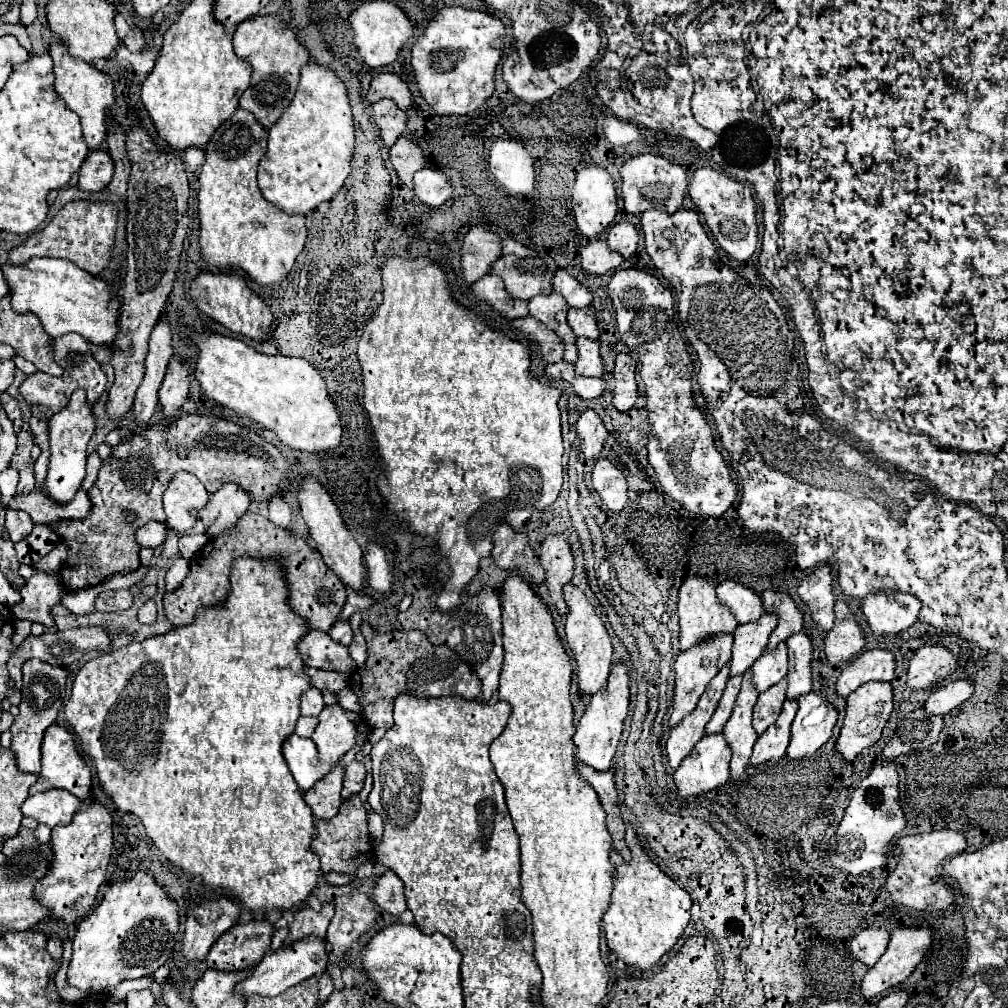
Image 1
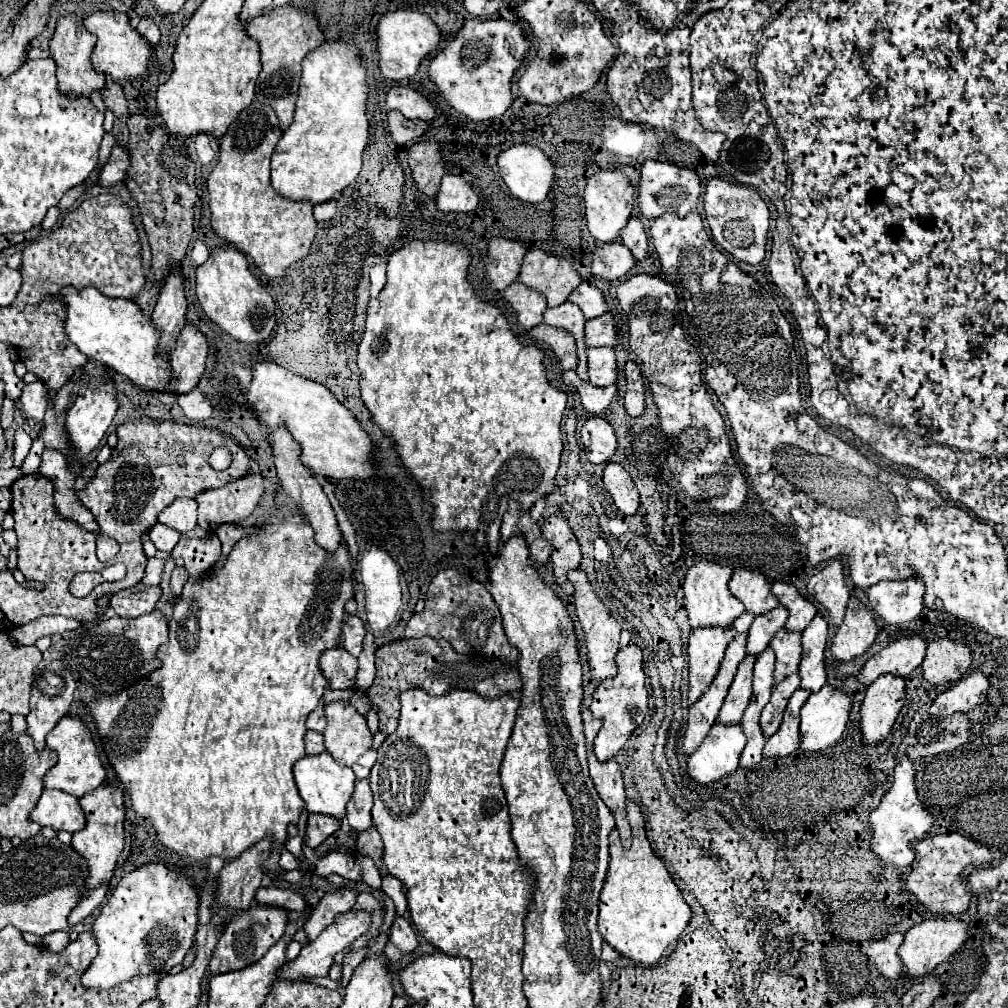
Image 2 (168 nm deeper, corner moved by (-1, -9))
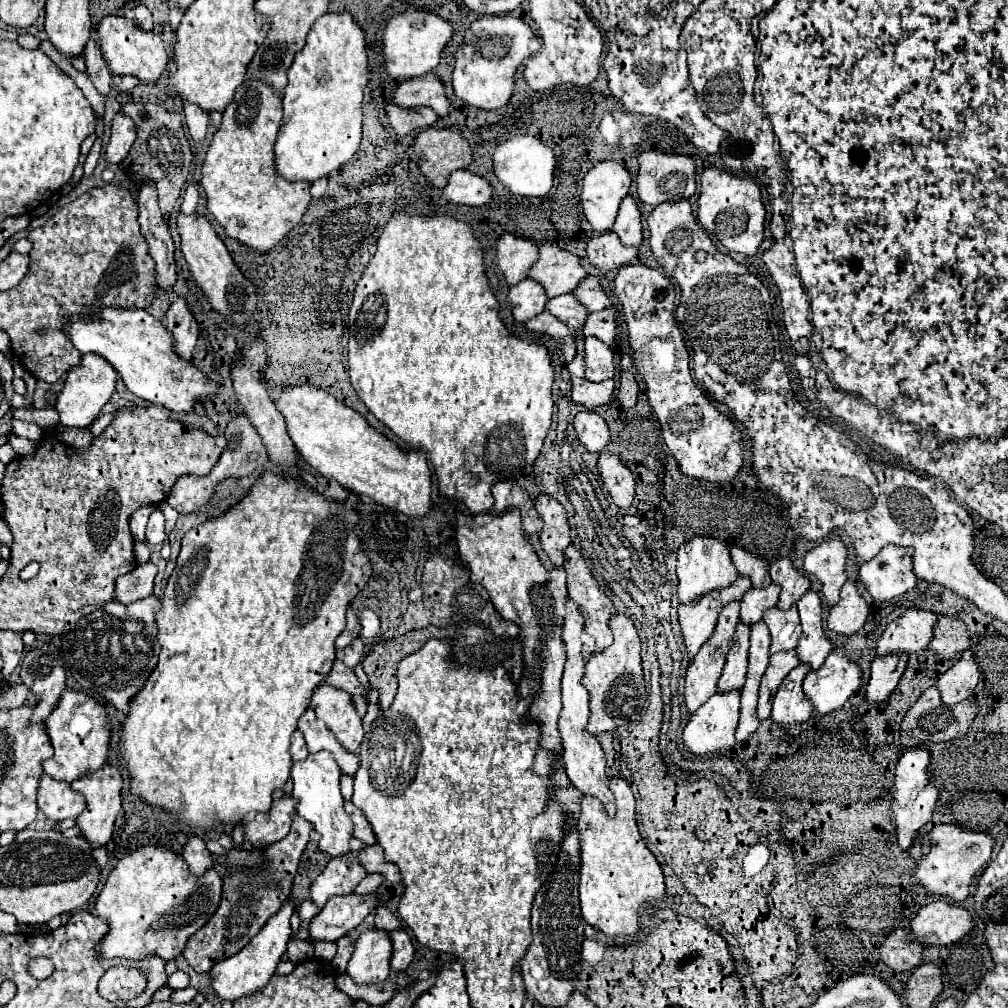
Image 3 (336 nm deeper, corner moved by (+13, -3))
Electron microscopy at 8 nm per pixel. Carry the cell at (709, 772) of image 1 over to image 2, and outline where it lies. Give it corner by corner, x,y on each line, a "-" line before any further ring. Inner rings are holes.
717,723
707,733
705,741
689,755
687,771
701,785
713,783
739,767
739,757
745,747
741,725

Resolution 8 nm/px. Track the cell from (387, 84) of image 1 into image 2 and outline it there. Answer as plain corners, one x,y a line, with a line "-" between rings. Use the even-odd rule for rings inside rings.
403,85
387,93
387,109
397,109
407,119
431,121
435,117
435,105
423,93
411,87
403,87

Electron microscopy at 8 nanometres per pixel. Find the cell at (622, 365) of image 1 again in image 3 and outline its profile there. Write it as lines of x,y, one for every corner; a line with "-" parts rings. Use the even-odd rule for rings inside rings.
623,355
621,359
621,385
619,385
619,393
617,393
617,401
621,407
633,407
637,401
637,393
639,393
639,383
631,365
631,357

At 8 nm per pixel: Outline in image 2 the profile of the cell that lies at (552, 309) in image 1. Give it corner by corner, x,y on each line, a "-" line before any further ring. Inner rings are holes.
567,301
555,309
547,309
543,315
543,323
563,327
575,337
577,357
579,357
579,365
575,371
583,381
587,381
587,355
585,355
585,349
587,349
587,345
585,345
585,323
587,323
587,319
583,317
583,311
577,305

